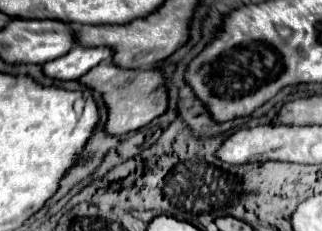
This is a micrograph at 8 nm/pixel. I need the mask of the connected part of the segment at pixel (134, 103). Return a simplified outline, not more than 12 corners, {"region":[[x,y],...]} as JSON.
{"region":[[107,61],[81,77],[103,93],[111,135],[169,109],[165,75]]}

